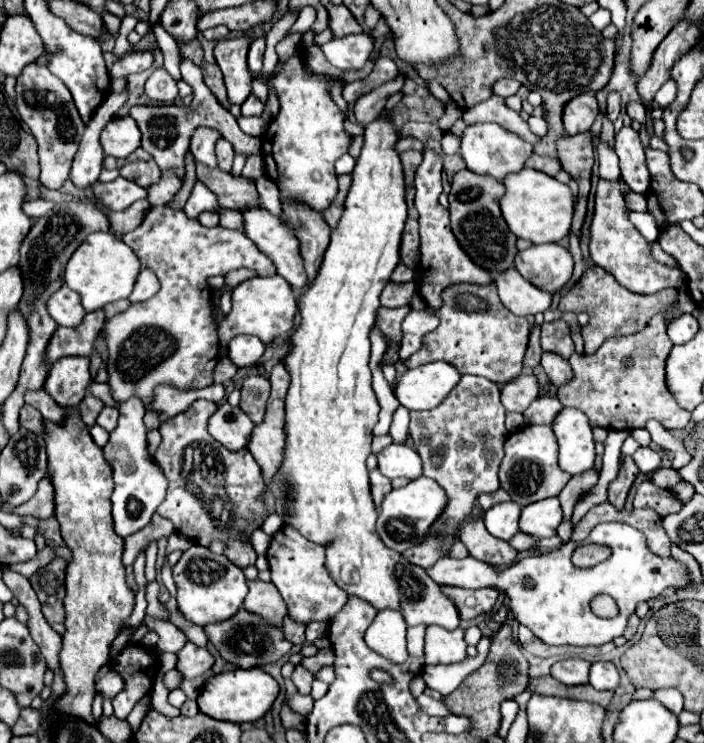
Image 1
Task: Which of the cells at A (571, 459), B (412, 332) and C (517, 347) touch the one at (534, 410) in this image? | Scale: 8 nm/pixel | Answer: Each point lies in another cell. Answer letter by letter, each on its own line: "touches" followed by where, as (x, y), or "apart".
A: touches (557, 415)
B: apart
C: apart

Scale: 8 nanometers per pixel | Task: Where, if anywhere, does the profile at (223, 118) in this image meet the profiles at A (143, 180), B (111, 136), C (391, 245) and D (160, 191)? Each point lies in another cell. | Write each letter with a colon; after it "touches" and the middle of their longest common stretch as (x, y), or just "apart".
A: touches (156, 166)
B: touches (138, 128)
C: apart
D: touches (174, 173)

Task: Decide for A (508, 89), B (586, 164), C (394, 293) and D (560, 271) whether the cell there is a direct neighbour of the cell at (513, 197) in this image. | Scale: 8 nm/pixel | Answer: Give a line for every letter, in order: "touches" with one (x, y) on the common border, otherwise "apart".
A: apart
B: touches (573, 213)
C: apart
D: touches (547, 243)

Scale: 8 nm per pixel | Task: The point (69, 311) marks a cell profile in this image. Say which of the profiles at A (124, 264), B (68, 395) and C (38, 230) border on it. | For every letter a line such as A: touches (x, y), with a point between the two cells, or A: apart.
A: touches (78, 295)
B: apart
C: touches (47, 307)

